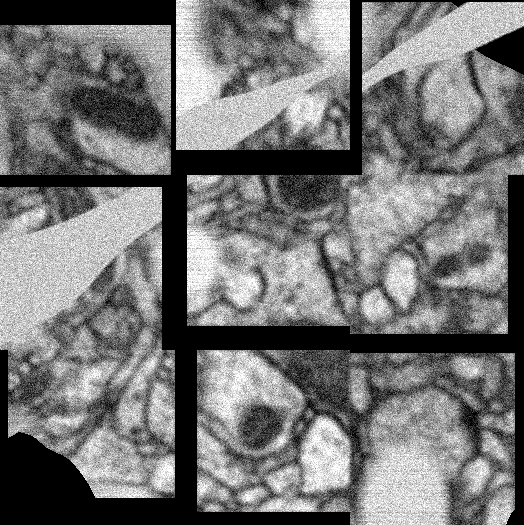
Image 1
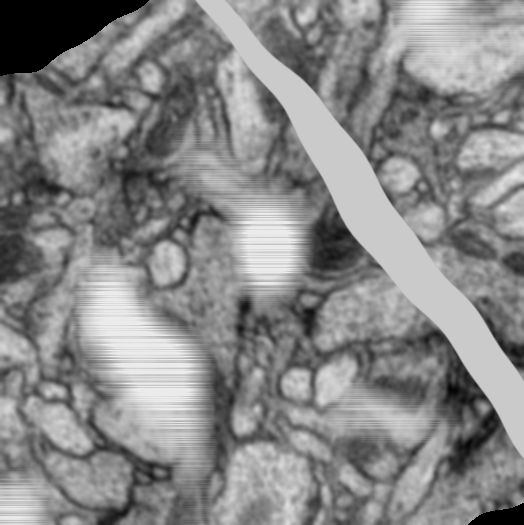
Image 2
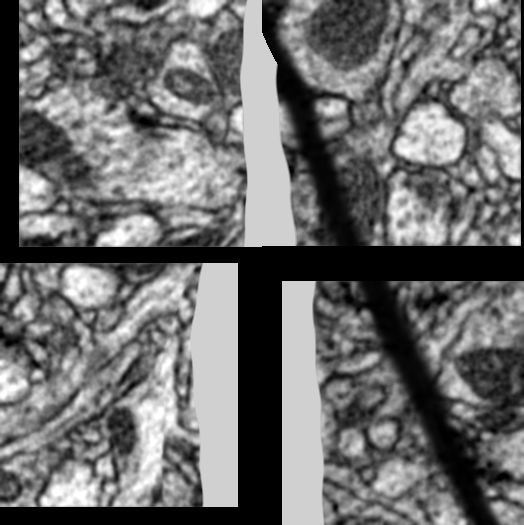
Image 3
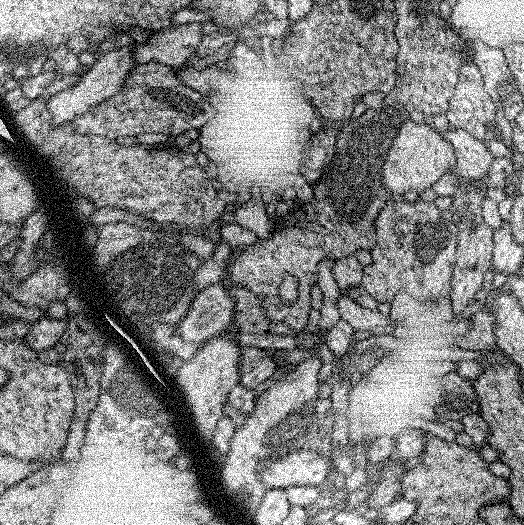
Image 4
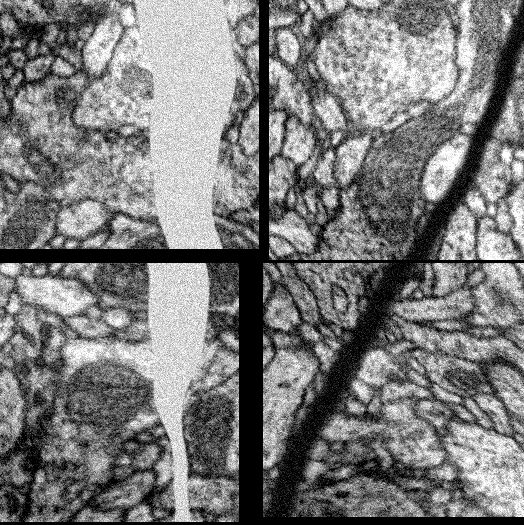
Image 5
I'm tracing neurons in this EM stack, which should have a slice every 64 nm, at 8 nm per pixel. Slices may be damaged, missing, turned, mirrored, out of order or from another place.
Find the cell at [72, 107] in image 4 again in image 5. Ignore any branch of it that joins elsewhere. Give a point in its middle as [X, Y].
[109, 29]

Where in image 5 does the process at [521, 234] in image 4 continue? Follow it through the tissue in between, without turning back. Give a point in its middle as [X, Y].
[504, 220]

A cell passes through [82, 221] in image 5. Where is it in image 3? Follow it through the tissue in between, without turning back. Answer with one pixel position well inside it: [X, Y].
[137, 235]

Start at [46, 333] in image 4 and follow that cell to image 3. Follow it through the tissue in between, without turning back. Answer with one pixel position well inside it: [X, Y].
[28, 309]

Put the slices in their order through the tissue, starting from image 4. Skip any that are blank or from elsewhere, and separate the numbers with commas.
4, 5, 1, 2, 3

